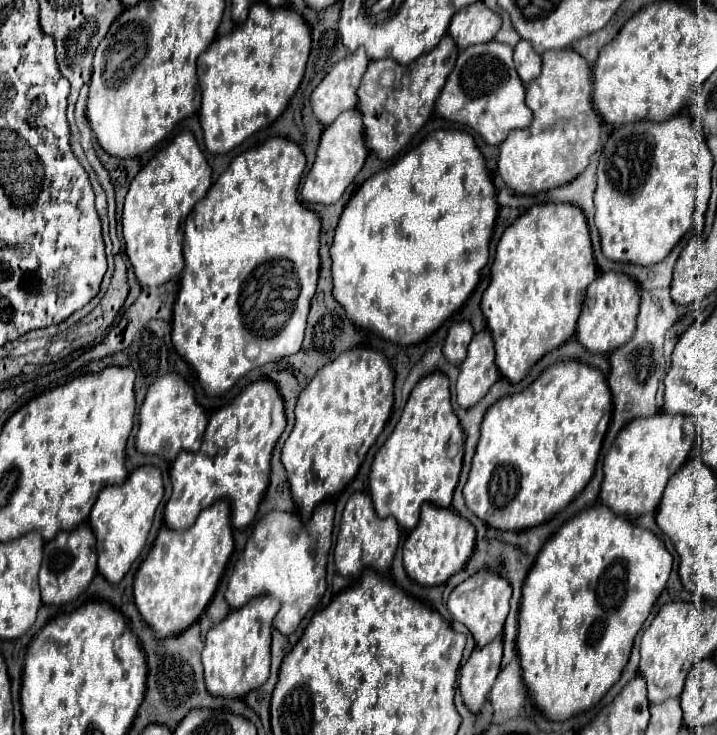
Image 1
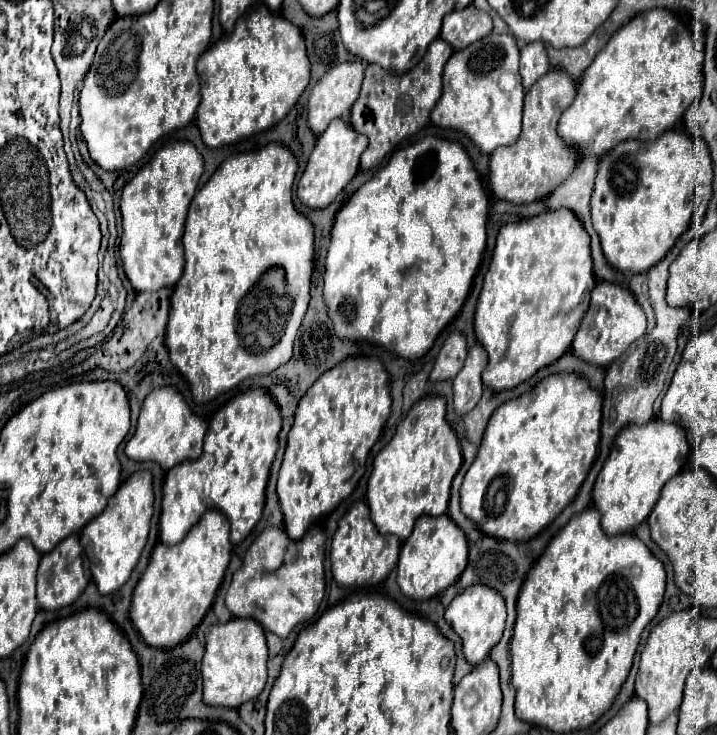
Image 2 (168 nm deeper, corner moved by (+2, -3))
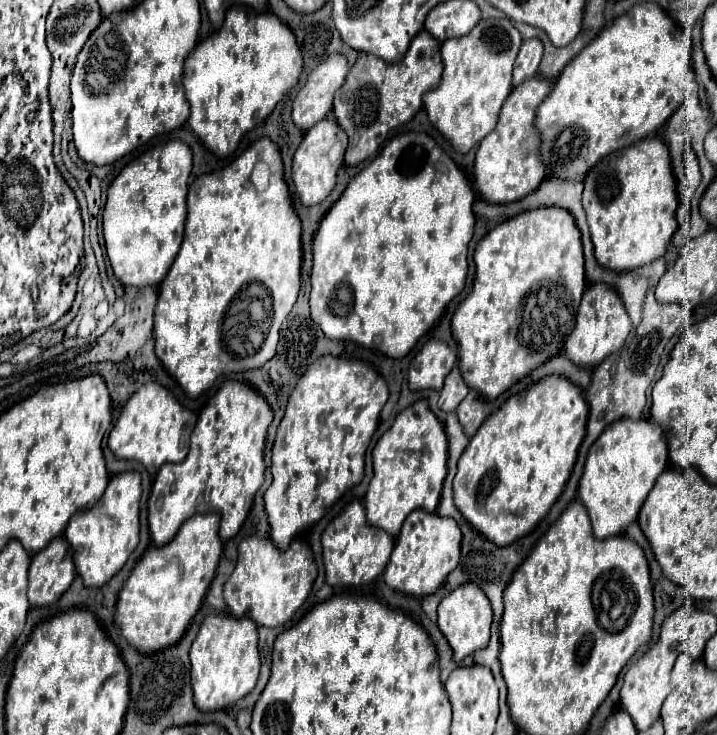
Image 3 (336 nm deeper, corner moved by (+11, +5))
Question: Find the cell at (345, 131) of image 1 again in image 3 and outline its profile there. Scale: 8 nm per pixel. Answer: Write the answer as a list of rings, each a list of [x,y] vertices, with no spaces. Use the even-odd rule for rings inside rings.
[[[328,118],[320,120],[316,126],[312,126],[304,134],[304,140],[298,146],[292,162],[292,180],[300,196],[300,202],[304,206],[314,206],[332,192],[336,184],[336,172],[344,162],[346,144],[348,144],[348,136],[344,134],[344,130],[334,120],[328,120]]]

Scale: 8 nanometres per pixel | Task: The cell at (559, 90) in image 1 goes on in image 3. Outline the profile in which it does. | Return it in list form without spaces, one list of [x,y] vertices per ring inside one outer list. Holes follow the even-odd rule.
[[[540,76],[528,78],[528,82],[522,82],[516,86],[510,94],[508,100],[502,104],[498,124],[484,138],[476,150],[476,160],[474,160],[474,180],[480,196],[490,202],[490,204],[506,204],[506,202],[516,202],[524,196],[528,196],[536,186],[546,176],[544,164],[538,158],[538,132],[534,130],[534,112],[544,102],[546,94],[550,94],[552,84]]]

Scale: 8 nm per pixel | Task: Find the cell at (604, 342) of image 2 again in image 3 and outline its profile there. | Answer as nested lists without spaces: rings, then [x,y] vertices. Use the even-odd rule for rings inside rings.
[[[594,284],[584,292],[576,326],[564,344],[564,354],[580,368],[596,368],[606,356],[624,346],[630,330],[632,330],[632,320],[616,290],[612,290],[606,284]]]

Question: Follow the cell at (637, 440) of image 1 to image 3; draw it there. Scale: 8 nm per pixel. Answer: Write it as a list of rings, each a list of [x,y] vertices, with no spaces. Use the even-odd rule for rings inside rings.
[[[620,420],[608,426],[590,446],[578,484],[578,498],[592,520],[592,534],[596,538],[624,534],[624,530],[636,522],[638,510],[666,464],[668,444],[664,442],[664,434],[660,434],[660,426],[654,426],[652,420]]]

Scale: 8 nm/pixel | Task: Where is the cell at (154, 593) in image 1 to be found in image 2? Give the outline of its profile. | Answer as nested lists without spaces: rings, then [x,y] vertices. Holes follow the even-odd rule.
[[[207,510],[189,534],[175,546],[157,544],[149,566],[139,578],[131,600],[131,622],[153,648],[173,648],[185,642],[213,604],[231,558],[229,522],[219,510]]]

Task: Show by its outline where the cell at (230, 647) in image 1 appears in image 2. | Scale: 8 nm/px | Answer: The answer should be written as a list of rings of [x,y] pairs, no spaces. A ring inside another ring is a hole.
[[[231,618],[225,624],[213,624],[205,632],[203,656],[203,702],[209,706],[239,708],[255,700],[267,682],[267,642],[263,626],[253,618]]]

